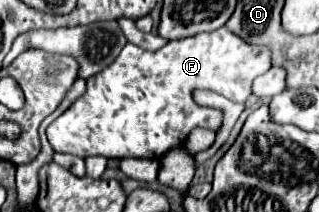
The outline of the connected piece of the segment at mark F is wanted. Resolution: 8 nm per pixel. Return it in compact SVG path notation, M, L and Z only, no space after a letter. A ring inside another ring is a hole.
M226 27L212 33L198 33L196 37L186 37L180 41L168 41L158 51L146 51L128 43L118 59L98 75L88 79L86 93L64 111L50 127L48 139L58 153L72 153L78 157L104 155L110 159L124 157L144 157L160 159L168 149L184 145L188 133L196 127L218 131L222 123L222 113L216 109L200 107L192 99L194 89L210 89L224 95L230 101L244 103L252 95L252 81L272 67L270 49L248 45L244 39L236 37Z

